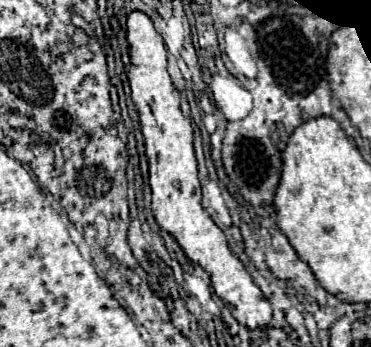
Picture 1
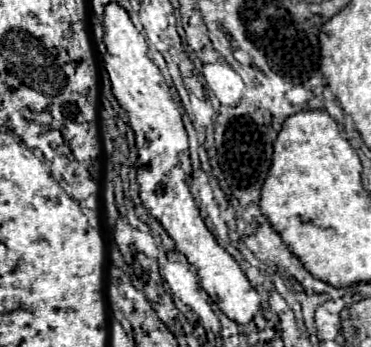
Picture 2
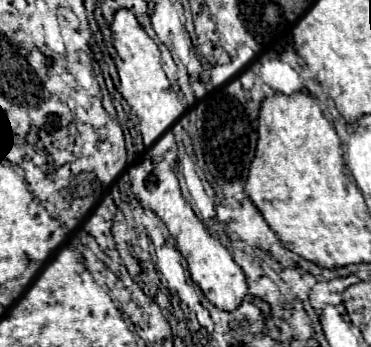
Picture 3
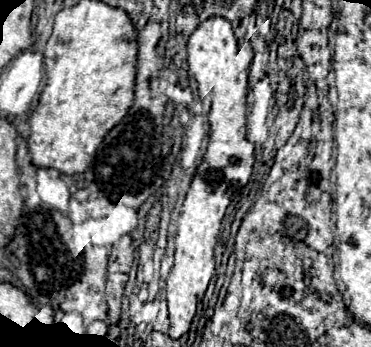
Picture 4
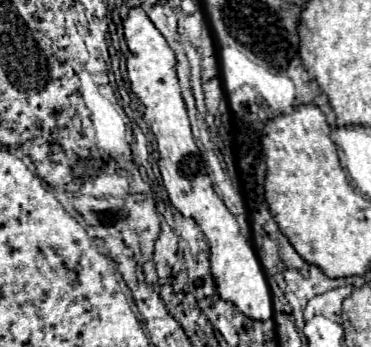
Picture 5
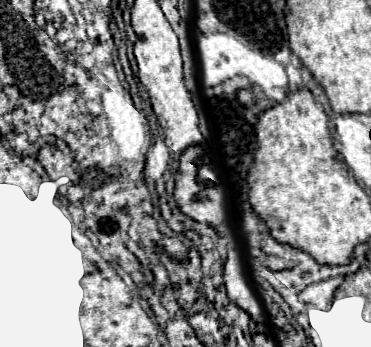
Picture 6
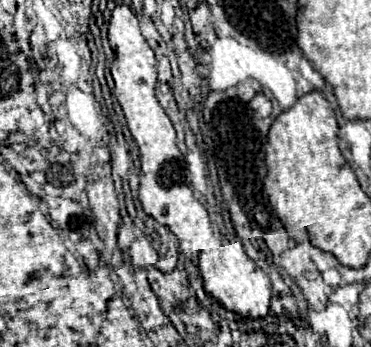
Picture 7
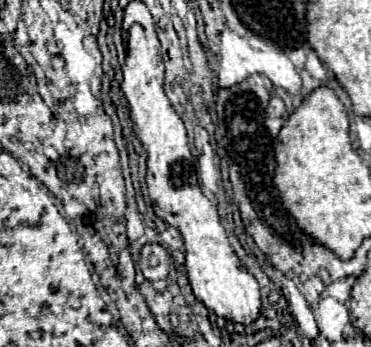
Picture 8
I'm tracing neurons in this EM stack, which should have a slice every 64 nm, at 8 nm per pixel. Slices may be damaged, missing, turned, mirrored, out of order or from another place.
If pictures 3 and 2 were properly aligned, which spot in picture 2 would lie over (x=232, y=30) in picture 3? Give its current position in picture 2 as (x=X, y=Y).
(x=228, y=36)

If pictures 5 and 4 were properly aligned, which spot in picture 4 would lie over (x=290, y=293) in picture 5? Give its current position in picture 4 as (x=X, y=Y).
(x=164, y=16)

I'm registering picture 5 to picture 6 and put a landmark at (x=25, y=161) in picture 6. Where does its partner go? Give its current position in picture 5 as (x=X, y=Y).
(x=12, y=154)

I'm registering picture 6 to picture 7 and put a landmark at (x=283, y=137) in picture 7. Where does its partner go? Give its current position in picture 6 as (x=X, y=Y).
(x=271, y=131)

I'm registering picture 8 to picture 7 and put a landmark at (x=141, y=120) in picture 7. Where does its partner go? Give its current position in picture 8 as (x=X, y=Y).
(x=151, y=116)

